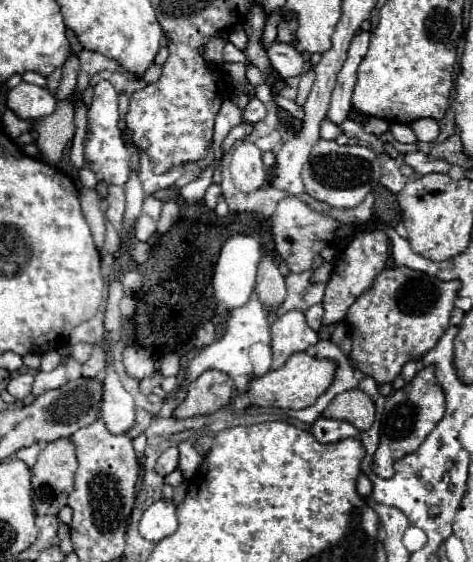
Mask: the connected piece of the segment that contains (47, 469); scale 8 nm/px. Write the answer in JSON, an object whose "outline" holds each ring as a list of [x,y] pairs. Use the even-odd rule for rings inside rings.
{"outline":[[[58,439],[42,449],[36,465],[32,467],[32,487],[34,487],[32,497],[38,515],[58,515],[58,511],[68,503],[68,495],[74,489],[76,469],[78,469],[78,461],[70,439]]]}

